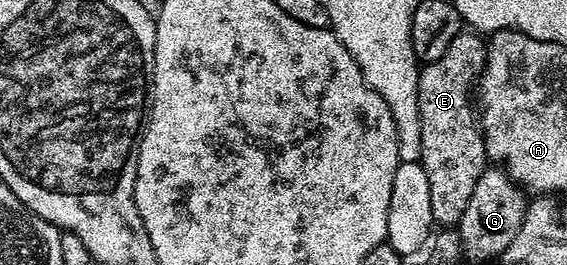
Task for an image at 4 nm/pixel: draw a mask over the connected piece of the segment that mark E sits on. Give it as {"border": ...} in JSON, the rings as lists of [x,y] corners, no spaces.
{"border":[[[460,31],[440,59],[426,62],[419,72],[418,109],[421,111],[421,164],[429,175],[433,195],[435,225],[455,227],[473,199],[477,179],[488,168],[489,158],[483,131],[474,106],[469,103],[469,89],[482,73],[487,61],[486,40],[475,31]]]}

